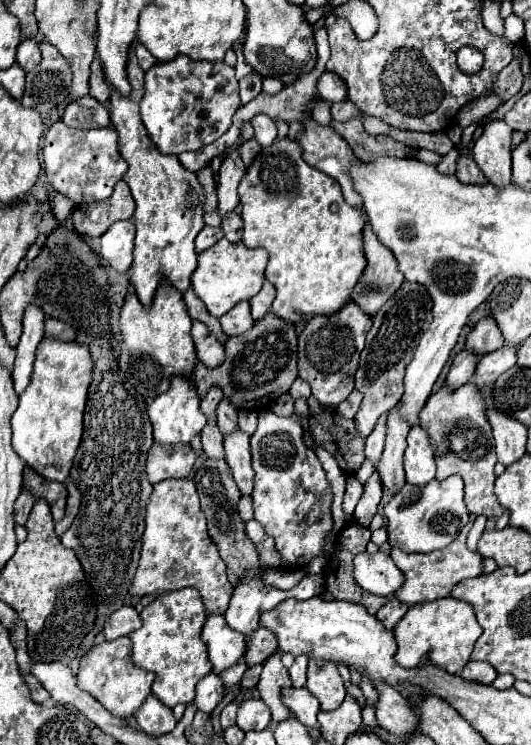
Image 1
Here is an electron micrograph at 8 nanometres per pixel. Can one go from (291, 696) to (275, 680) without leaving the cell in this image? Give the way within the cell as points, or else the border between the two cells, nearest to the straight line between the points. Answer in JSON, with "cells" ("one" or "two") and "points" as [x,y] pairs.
{"cells":"two","points":[[290,716],[290,709],[287,709],[287,706],[282,702],[280,692],[281,689],[292,686]]}

